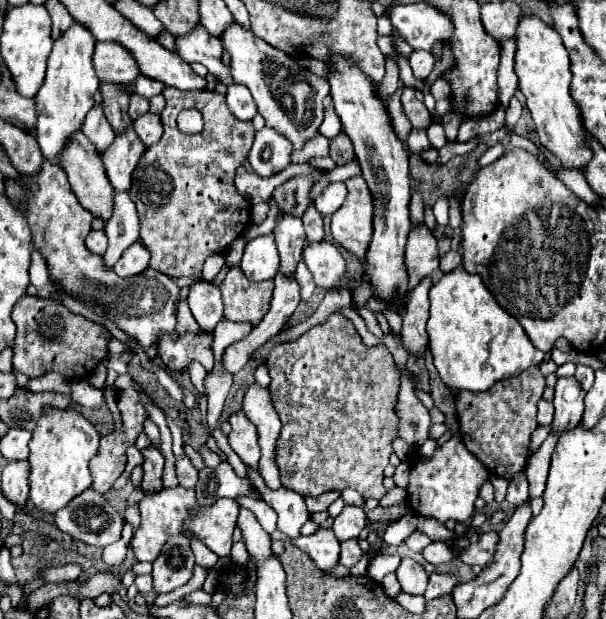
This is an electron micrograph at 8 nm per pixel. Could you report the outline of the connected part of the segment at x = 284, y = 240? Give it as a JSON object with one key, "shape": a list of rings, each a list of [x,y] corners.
{"shape":[[[278,209],[278,215],[276,215],[276,227],[272,231],[274,239],[276,239],[276,245],[278,245],[278,251],[280,251],[280,273],[284,275],[290,275],[296,271],[296,265],[300,261],[300,253],[306,245],[306,233],[304,233],[304,225],[302,225],[302,219],[300,217],[292,217],[290,213],[280,213]]]}

